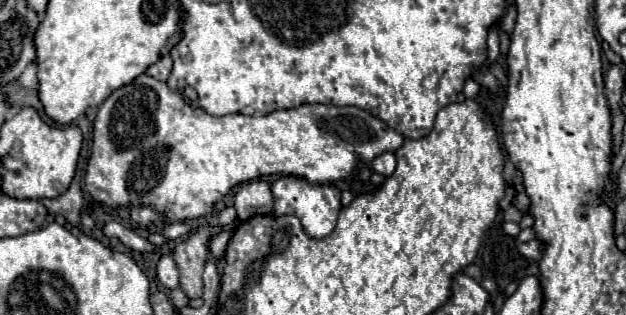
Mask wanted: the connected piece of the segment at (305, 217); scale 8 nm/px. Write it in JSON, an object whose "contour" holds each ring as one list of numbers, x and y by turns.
{"contour":[[283,176,277,182,271,184,271,194,273,194,273,212,271,216,283,216,283,214,295,214,307,236,313,236,315,240,321,240,325,236,329,236,329,232,333,232,335,222,337,222,337,212,341,210,339,198,341,192,337,186,333,184,323,184,323,186,313,186,301,178,293,178,293,176]]}

